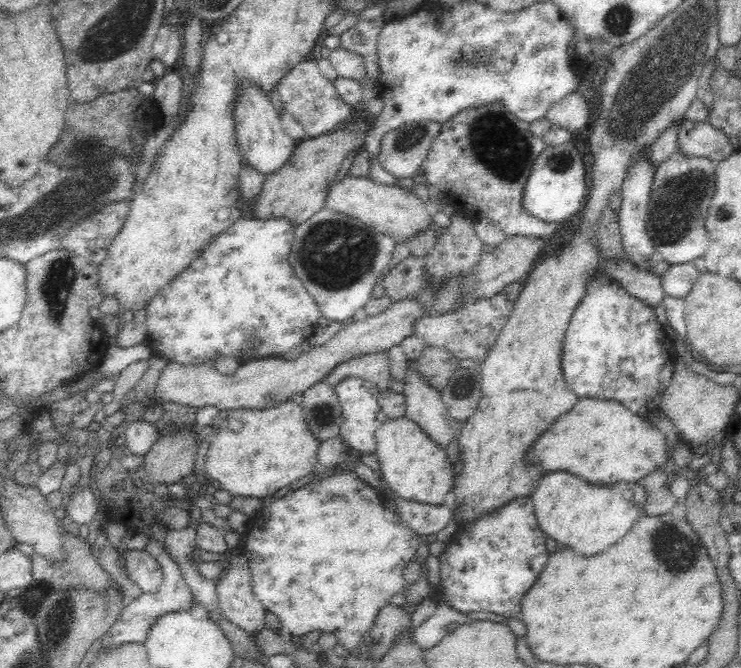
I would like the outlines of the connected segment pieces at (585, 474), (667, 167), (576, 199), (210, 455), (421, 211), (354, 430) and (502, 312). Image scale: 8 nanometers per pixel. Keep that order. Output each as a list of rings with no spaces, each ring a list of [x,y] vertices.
[[[579,398],[566,414],[560,416],[558,422],[550,426],[546,436],[540,436],[536,442],[532,442],[532,448],[526,454],[526,460],[538,462],[542,472],[566,470],[592,484],[637,482],[658,466],[664,466],[666,458],[666,440],[656,425],[652,425],[647,418],[632,413],[618,401],[592,398]]]
[[[675,151],[670,159],[659,164],[655,170],[648,205],[646,229],[648,229],[647,233],[655,246],[655,251],[658,251],[661,257],[671,265],[693,262],[696,258],[702,257],[707,249],[708,235],[704,226],[708,208],[713,199],[712,196],[714,196],[716,186],[714,172],[716,167],[717,163],[714,161],[684,156],[682,152]]]
[[[570,140],[556,148],[547,147],[538,156],[522,192],[522,209],[547,224],[563,224],[576,218],[586,194],[584,162]]]
[[[287,400],[278,406],[265,409],[232,409],[222,414],[218,421],[219,427],[209,438],[209,446],[205,454],[205,475],[207,479],[213,480],[219,487],[228,490],[230,494],[234,496],[247,496],[254,498],[265,498],[267,496],[274,495],[283,486],[288,486],[302,476],[310,474],[317,469],[317,452],[319,450],[318,440],[310,433],[306,419],[304,419],[304,413],[302,413],[301,405],[294,403],[291,400]]]
[[[349,174],[340,182],[330,186],[323,208],[344,214],[358,220],[359,223],[365,223],[372,227],[372,231],[391,236],[396,243],[405,241],[410,236],[414,236],[414,233],[431,228],[431,225],[435,224],[428,204],[423,203],[408,184],[400,187],[375,183],[368,176],[354,177]]]
[[[348,376],[334,386],[334,392],[342,407],[340,435],[351,451],[362,455],[376,450],[375,432],[387,421],[379,405],[380,391],[377,385],[359,376]]]
[[[498,292],[490,298],[476,298],[464,304],[457,311],[449,311],[441,315],[426,314],[414,320],[412,335],[422,338],[427,345],[446,349],[458,360],[472,358],[480,368],[488,351],[494,346],[502,327],[506,324],[513,301],[503,292]]]

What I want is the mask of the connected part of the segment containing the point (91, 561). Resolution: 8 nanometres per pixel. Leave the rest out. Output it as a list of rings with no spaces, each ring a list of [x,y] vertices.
[[[66,533],[62,544],[68,560],[51,567],[47,575],[51,589],[86,588],[95,594],[119,590],[124,597],[116,582],[101,568],[99,559],[93,555],[84,539]]]

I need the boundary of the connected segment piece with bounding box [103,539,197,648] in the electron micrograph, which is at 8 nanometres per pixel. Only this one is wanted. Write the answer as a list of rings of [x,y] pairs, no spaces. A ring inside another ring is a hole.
[[[148,539],[144,550],[148,551],[154,559],[161,566],[163,573],[163,583],[161,588],[156,594],[142,594],[134,601],[127,602],[122,609],[120,616],[116,619],[116,624],[112,626],[112,630],[106,634],[106,644],[110,644],[110,648],[114,646],[122,646],[127,643],[142,643],[144,644],[148,638],[148,632],[150,628],[154,626],[154,621],[158,620],[159,616],[169,612],[178,612],[179,610],[190,611],[197,603],[194,600],[192,591],[187,586],[186,579],[182,577],[179,565],[174,562],[171,555],[164,553],[164,549],[154,541],[154,539]]]

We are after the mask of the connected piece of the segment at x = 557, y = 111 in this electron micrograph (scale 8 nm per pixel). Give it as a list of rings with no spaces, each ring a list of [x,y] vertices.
[[[576,92],[576,94],[568,94],[564,100],[554,104],[554,108],[548,110],[545,118],[553,127],[566,129],[570,134],[582,132],[587,128],[590,108],[588,108],[584,96],[580,96],[580,92]]]

